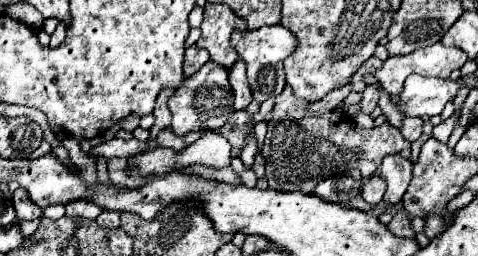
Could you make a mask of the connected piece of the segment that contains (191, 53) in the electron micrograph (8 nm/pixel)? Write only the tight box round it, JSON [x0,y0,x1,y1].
[183,46,209,78]

